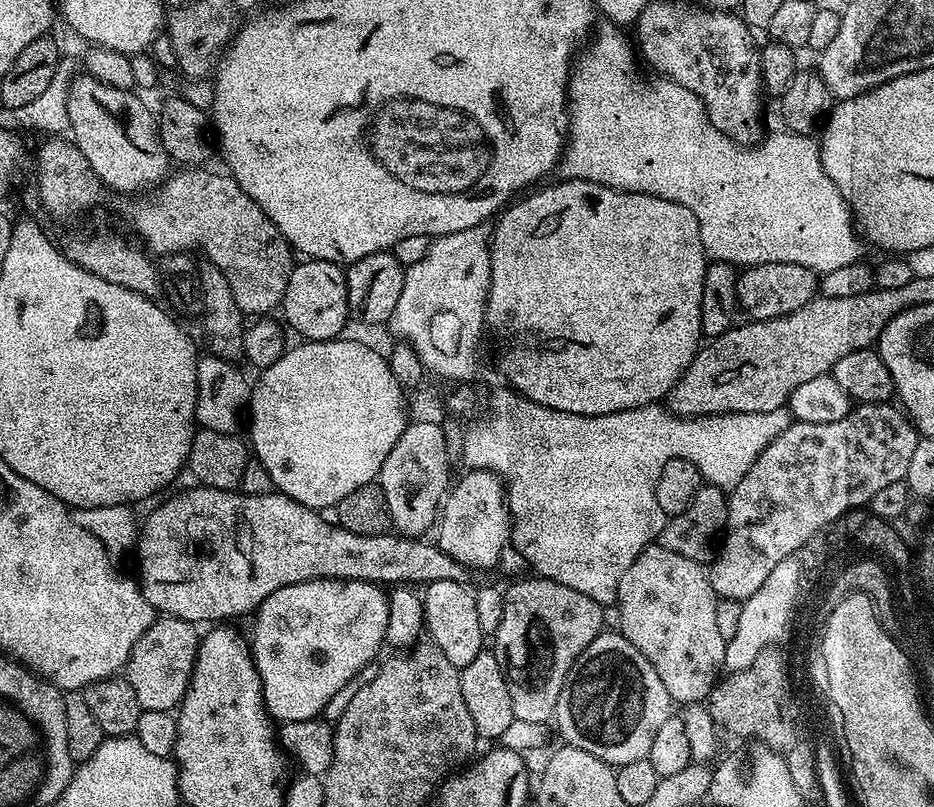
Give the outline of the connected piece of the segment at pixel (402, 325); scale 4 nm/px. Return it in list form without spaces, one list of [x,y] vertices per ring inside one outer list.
[[[484,224],[433,239],[422,262],[407,265],[402,295],[390,321],[403,343],[410,345],[429,373],[444,372],[452,382],[468,382],[476,372],[476,347],[490,290],[490,232]]]

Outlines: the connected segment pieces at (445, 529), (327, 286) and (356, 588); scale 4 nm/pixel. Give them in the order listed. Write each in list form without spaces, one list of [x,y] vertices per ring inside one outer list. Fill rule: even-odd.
[[[474,468],[465,473],[457,484],[455,481],[454,487],[445,495],[439,509],[438,547],[450,558],[462,562],[469,570],[495,569],[512,538],[512,516],[508,513],[504,482],[485,468]]]
[[[304,258],[293,267],[282,305],[283,323],[305,341],[334,340],[341,335],[344,323],[350,320],[348,311],[348,277],[339,264]]]
[[[317,578],[304,580],[300,584],[287,584],[274,594],[270,594],[260,604],[254,613],[256,625],[252,628],[252,642],[250,640],[250,655],[256,663],[256,669],[260,675],[260,684],[264,687],[264,709],[269,717],[276,722],[302,722],[303,720],[315,720],[320,712],[327,706],[328,700],[332,700],[376,655],[380,647],[385,647],[386,622],[388,621],[388,597],[389,593],[381,585],[371,584],[365,580],[333,580],[331,578]]]

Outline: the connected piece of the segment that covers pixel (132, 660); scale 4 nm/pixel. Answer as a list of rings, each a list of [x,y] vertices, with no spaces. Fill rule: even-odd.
[[[161,615],[146,632],[134,642],[126,665],[126,678],[134,686],[134,694],[143,710],[172,712],[179,709],[188,685],[192,682],[192,667],[201,637],[196,636],[197,625],[177,616]]]

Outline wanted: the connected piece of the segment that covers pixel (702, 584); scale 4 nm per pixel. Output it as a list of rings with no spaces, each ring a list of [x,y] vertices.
[[[653,542],[642,550],[642,554],[622,574],[622,582],[618,582],[615,611],[620,611],[618,631],[643,654],[658,670],[658,678],[662,678],[662,686],[666,686],[666,694],[680,706],[698,704],[707,701],[724,668],[724,645],[722,634],[718,634],[718,621],[714,618],[717,594],[710,586],[705,565],[694,562],[690,558],[682,558],[682,554],[674,554],[674,550]]]

